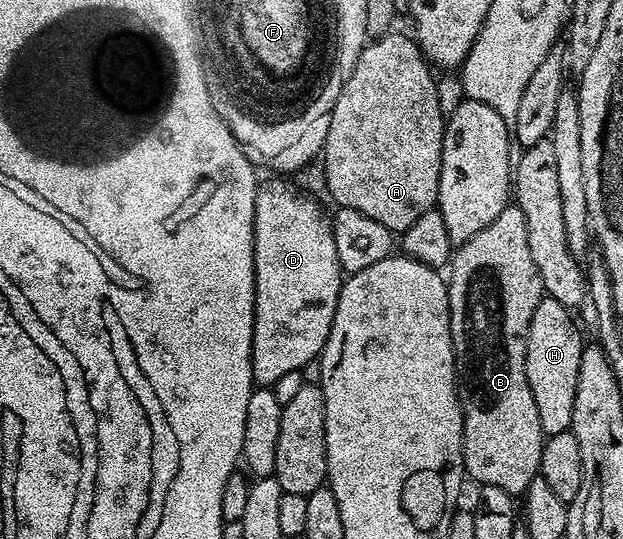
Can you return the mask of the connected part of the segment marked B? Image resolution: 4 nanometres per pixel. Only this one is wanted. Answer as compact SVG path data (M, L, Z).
M507 205L493 224L481 228L481 232L462 243L451 255L450 270L451 278L449 274L446 279L447 299L455 349L455 388L463 410L463 469L466 477L480 486L501 488L501 492L523 496L531 481L540 477L539 465L545 441L541 416L537 416L537 404L533 404L533 392L525 372L529 324L545 291L537 264L533 264L529 252L529 232L521 208Z

